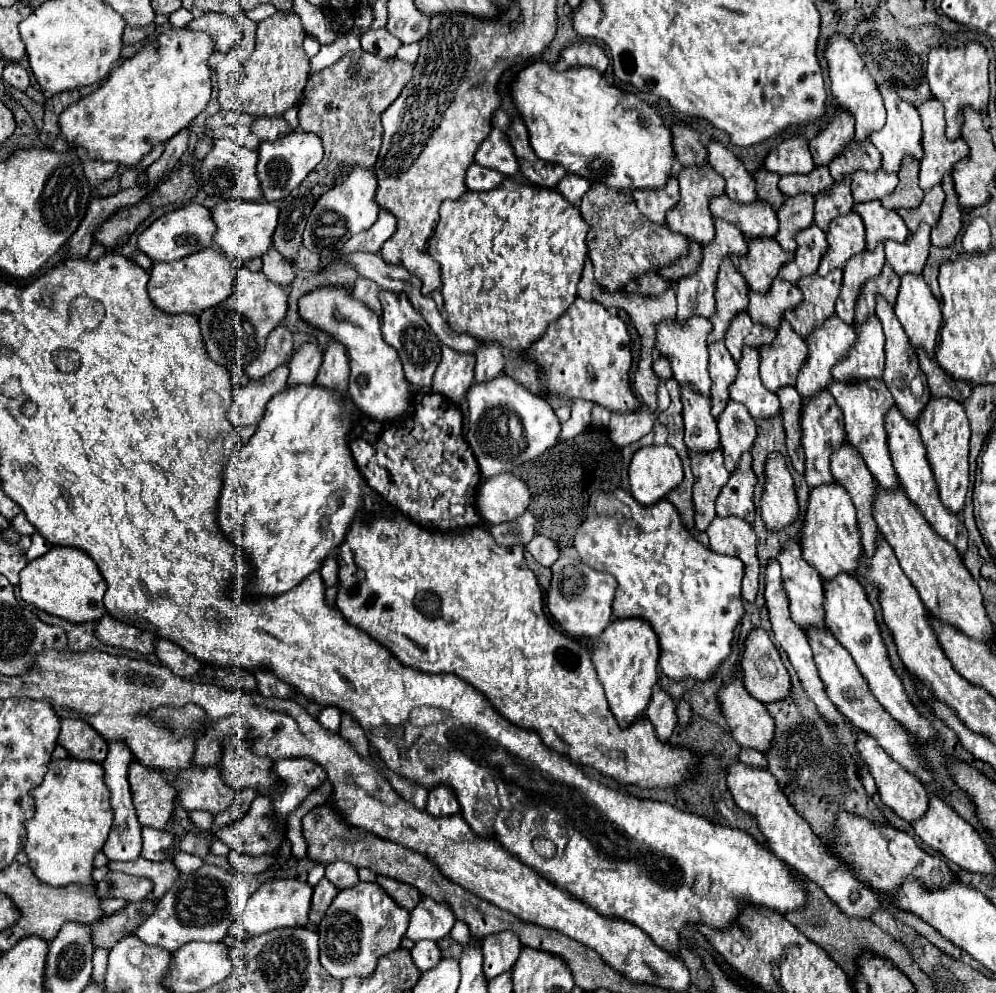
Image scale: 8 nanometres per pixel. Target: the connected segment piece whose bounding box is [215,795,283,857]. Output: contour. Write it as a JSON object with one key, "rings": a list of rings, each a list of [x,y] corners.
{"rings":[[[259,795],[239,821],[217,829],[215,837],[229,849],[253,857],[279,849],[283,839],[275,831],[275,823],[271,819],[271,801],[267,795]]]}

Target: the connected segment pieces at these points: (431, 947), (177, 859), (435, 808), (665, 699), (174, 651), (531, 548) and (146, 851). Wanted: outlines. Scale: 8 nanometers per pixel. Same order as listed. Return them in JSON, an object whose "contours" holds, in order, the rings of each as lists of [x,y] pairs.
{"contours":[[[[417,941],[411,949],[411,957],[419,971],[429,971],[441,961],[441,947],[435,941]]],[[[179,851],[177,855],[173,855],[171,863],[173,863],[181,873],[191,873],[193,869],[199,869],[199,867],[203,865],[203,861],[201,861],[199,857],[187,855],[187,853],[183,853],[183,851]]],[[[435,787],[429,791],[429,801],[427,801],[427,813],[433,817],[451,817],[459,813],[459,803],[455,801],[455,795],[447,787]]],[[[655,689],[651,703],[645,711],[647,719],[653,723],[655,727],[655,735],[661,741],[667,741],[677,725],[677,715],[675,715],[675,701],[671,699],[671,695],[663,689]]],[[[167,639],[155,641],[155,655],[163,665],[167,665],[179,677],[189,677],[189,675],[197,673],[197,669],[201,667],[201,661],[197,661],[195,657],[185,653],[179,645],[175,645]]],[[[543,535],[531,539],[531,541],[525,545],[525,549],[535,557],[535,561],[537,561],[539,565],[545,565],[545,567],[551,567],[551,565],[559,559],[559,549],[557,549],[557,545],[555,545],[551,539],[543,537]]],[[[143,827],[143,851],[141,855],[149,861],[165,861],[173,855],[173,833]]]]}

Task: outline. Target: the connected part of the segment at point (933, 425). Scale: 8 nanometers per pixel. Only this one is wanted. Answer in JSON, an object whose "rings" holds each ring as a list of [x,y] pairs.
{"rings":[[[931,399],[927,407],[923,409],[919,421],[917,421],[923,445],[927,449],[927,461],[931,465],[933,477],[937,481],[939,499],[943,501],[943,507],[949,513],[961,513],[963,501],[969,485],[969,421],[963,411],[963,405],[953,399]]]}

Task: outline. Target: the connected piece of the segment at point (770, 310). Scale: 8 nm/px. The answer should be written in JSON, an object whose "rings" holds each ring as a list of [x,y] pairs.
{"rings":[[[775,279],[769,293],[753,293],[749,291],[749,317],[753,321],[759,321],[761,325],[771,325],[773,329],[779,329],[779,321],[783,321],[787,309],[795,309],[799,301],[803,301],[803,295],[799,293],[797,285],[789,285],[781,279]]]}

